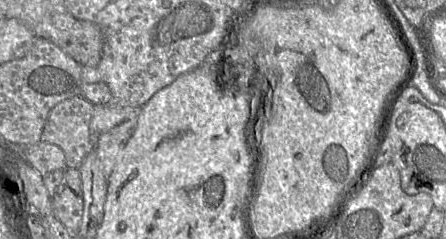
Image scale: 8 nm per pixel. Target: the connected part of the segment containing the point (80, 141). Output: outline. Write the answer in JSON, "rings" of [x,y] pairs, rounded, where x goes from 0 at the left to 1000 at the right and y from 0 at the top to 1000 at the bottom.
{"rings":[[[166,402],[128,435],[108,481],[92,590],[123,603],[139,623],[150,703],[177,707],[191,657],[211,628],[200,548],[209,473],[206,431],[184,402]]]}

